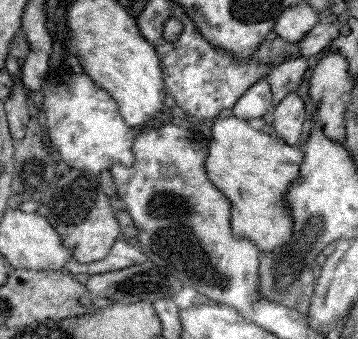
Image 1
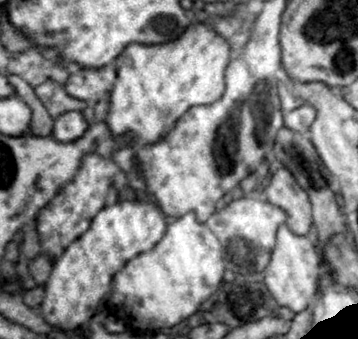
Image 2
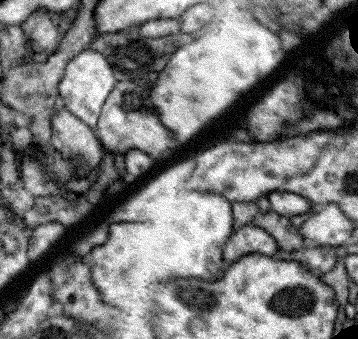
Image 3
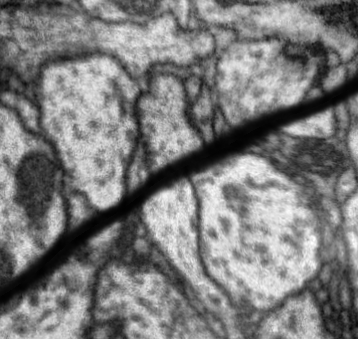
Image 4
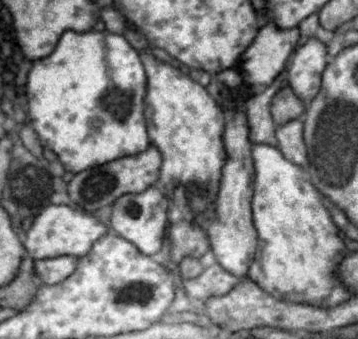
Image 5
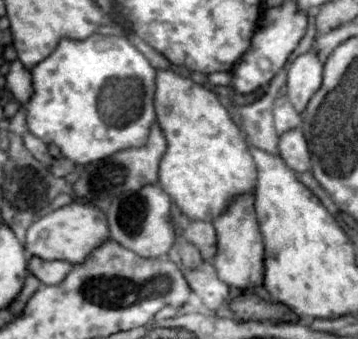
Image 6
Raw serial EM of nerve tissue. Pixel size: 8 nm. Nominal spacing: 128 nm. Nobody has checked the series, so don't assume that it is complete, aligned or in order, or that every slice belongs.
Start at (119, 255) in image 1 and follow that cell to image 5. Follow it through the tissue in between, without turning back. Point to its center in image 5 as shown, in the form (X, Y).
(51, 272)

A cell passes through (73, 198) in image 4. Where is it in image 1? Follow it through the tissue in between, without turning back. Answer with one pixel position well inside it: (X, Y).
(290, 116)

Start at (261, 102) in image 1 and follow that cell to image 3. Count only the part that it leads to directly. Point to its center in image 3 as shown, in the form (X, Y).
(290, 204)

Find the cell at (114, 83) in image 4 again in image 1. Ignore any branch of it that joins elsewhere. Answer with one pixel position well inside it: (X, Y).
(252, 169)

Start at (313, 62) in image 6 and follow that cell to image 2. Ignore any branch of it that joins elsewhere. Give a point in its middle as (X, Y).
(11, 115)

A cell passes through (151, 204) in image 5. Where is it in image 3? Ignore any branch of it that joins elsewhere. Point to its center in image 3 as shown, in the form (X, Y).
(135, 163)

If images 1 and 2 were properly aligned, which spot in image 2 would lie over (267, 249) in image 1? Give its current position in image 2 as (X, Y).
(219, 59)

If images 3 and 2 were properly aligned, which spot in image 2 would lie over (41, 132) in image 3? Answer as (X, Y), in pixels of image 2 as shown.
(331, 218)

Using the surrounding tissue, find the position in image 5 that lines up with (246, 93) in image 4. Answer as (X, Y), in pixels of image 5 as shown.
(130, 282)

